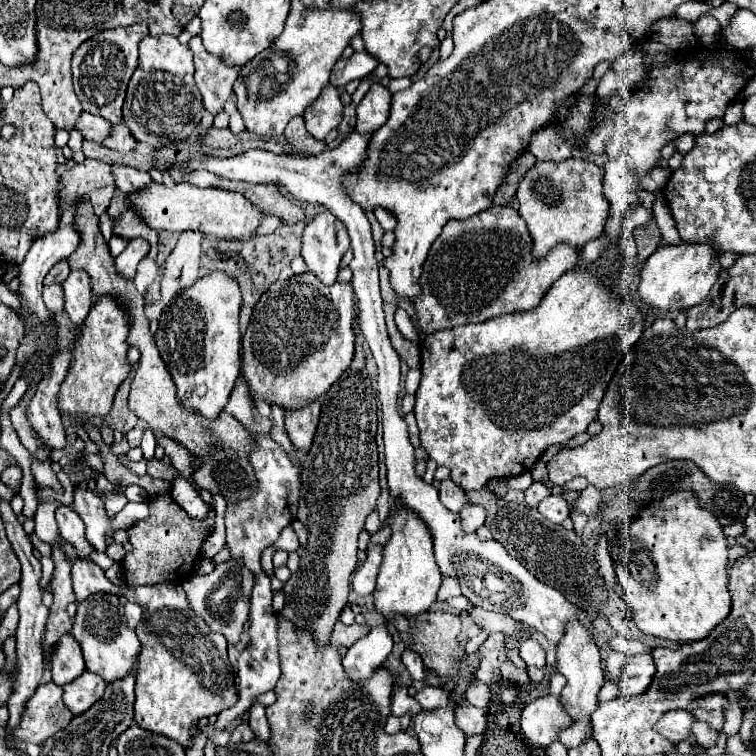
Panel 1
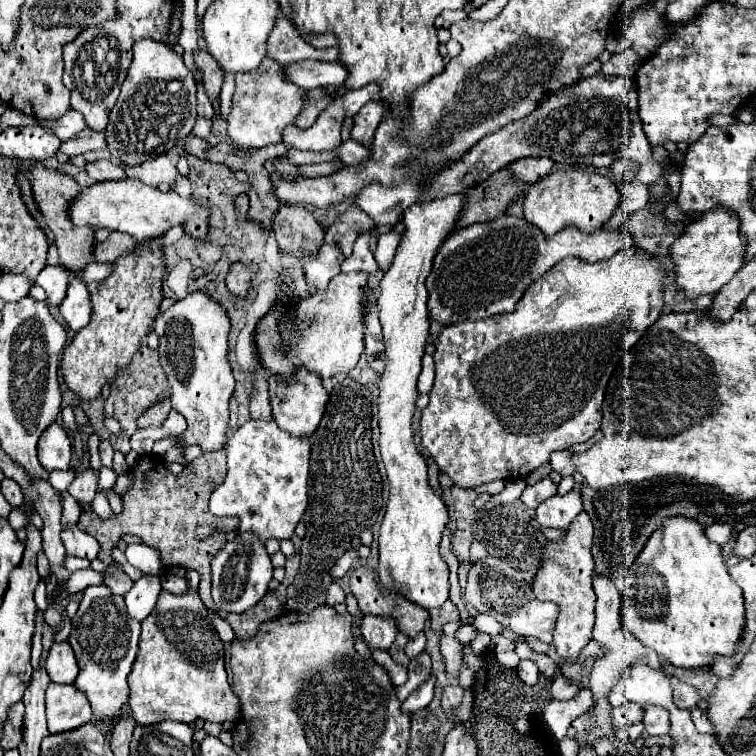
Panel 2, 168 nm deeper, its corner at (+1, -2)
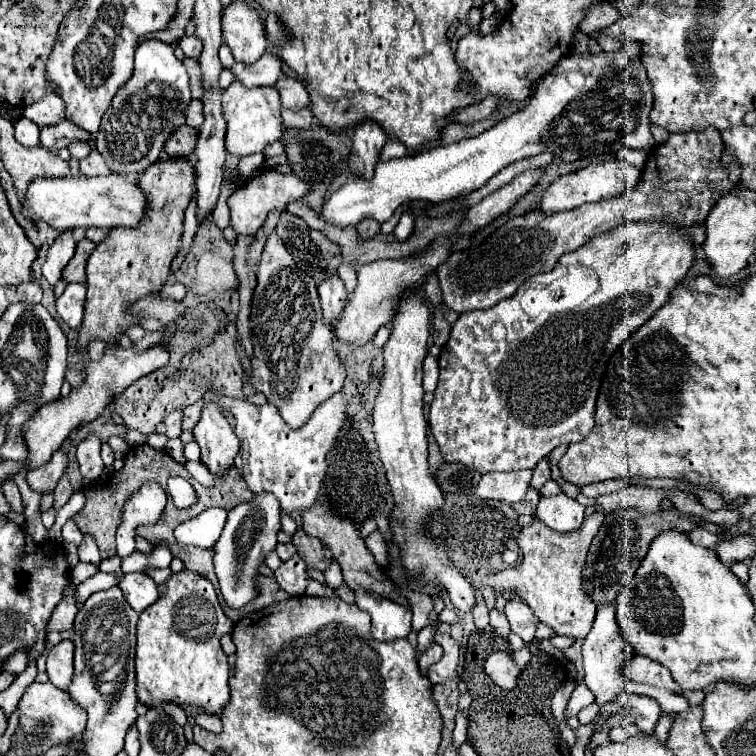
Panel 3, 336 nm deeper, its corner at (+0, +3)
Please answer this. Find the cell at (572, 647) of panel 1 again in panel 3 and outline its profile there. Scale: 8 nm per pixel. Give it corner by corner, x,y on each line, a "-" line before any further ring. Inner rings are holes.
595,512
583,520
583,528
579,532
559,534
549,530
541,520
533,520
531,526
521,528
517,534
517,544
523,552
523,560
517,568
501,570
483,578
495,592
515,590
533,610
533,614
547,626
553,628
555,634
563,634
575,640
581,640
591,630
595,620
595,602
587,596
583,588
583,566
587,558
589,544
603,524
605,512

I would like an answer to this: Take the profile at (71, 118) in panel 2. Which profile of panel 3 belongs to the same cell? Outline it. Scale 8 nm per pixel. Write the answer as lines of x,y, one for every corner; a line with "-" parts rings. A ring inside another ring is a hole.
47,94
43,100
25,106
23,116
33,120
39,128
43,128
47,124
59,124
59,122
67,120
65,104
57,94

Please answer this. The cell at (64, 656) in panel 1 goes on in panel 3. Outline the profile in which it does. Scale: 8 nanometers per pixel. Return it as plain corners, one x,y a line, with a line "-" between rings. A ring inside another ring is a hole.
61,640
49,650
47,674
57,688
61,690
69,688
73,680
73,642
71,640

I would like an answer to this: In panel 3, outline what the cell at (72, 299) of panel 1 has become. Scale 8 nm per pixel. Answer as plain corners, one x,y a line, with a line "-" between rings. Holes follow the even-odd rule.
67,284
65,292
57,298
57,314
71,328
79,328
83,322
83,306
85,306
85,284

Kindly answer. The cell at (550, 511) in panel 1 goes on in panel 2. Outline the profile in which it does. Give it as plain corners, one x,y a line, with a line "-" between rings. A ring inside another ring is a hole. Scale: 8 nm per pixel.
574,491
566,495
554,495
536,507
536,521
542,527
568,529
568,525
576,519
580,511
582,511
580,493

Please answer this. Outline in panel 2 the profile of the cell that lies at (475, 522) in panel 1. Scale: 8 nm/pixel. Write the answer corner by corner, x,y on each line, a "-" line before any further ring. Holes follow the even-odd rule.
521,479
518,481
508,481
504,490
498,495
492,496
490,501
485,503
483,507
495,507
497,505
512,503
519,499
527,483

